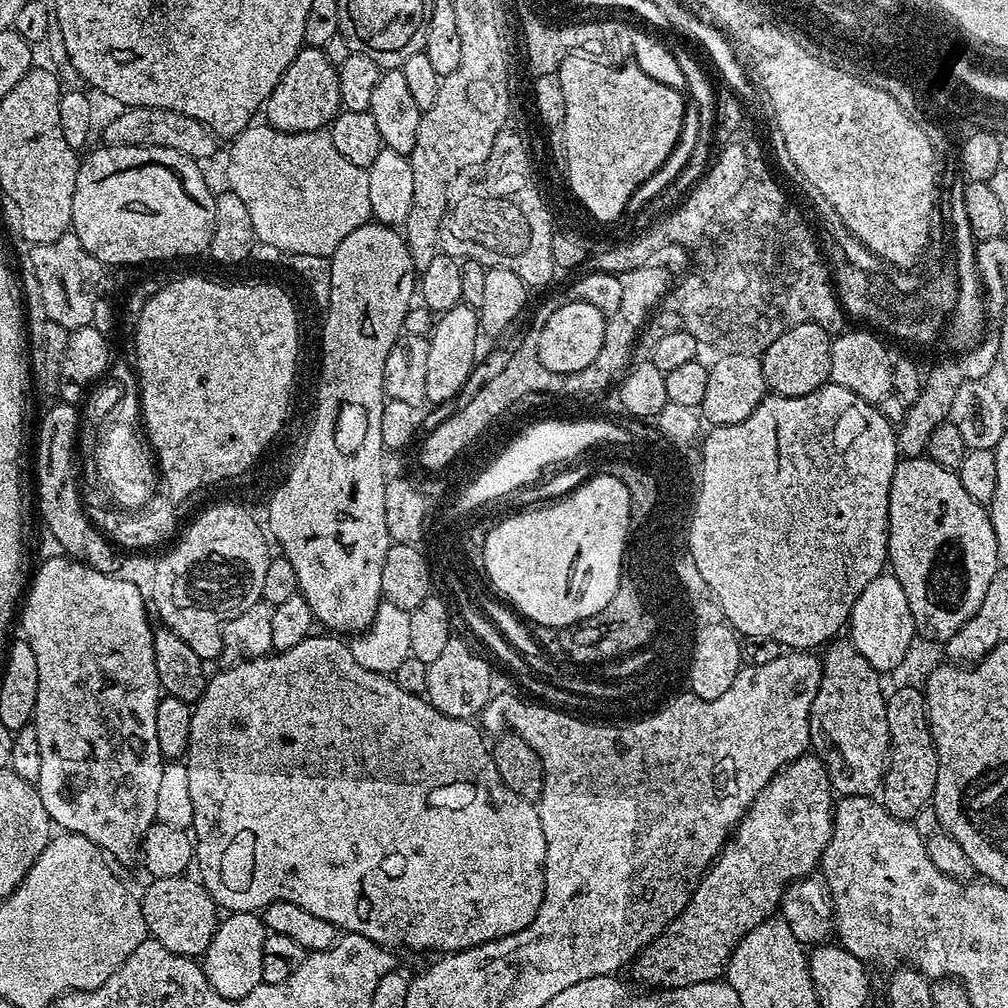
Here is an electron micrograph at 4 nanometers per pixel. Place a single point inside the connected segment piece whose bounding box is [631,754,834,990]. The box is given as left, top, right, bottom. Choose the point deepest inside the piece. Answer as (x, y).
(782, 835)

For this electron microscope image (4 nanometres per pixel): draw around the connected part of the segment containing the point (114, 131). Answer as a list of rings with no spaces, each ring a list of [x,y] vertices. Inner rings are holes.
[[[125,107],[105,126],[103,143],[114,146],[142,146],[145,144],[147,148],[169,148],[178,150],[178,154],[189,156],[191,160],[204,162],[207,156],[215,154],[218,137],[207,124],[181,112],[158,108]]]

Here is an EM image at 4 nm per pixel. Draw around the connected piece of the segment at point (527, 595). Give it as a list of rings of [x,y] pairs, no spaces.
[[[615,474],[609,476],[593,475],[591,479],[581,484],[575,491],[569,492],[563,498],[557,499],[550,503],[549,508],[540,508],[537,512],[520,512],[509,514],[506,518],[508,524],[503,524],[500,529],[488,533],[485,542],[485,570],[487,572],[487,581],[493,589],[502,589],[508,592],[508,596],[512,596],[508,604],[516,600],[512,608],[515,609],[521,617],[533,620],[536,624],[541,624],[544,628],[557,628],[563,630],[570,624],[577,624],[579,620],[590,618],[594,614],[598,614],[598,610],[602,610],[610,602],[610,598],[614,598],[614,594],[622,586],[616,579],[616,568],[620,568],[620,544],[624,544],[624,523],[628,521],[631,513],[630,494],[627,493],[627,486]]]

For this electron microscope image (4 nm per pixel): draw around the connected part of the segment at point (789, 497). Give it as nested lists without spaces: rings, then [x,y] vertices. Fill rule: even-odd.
[[[831,382],[819,388],[817,392],[811,392],[805,396],[777,396],[775,394],[765,395],[764,401],[756,407],[754,414],[750,414],[750,418],[746,418],[737,424],[730,426],[722,426],[721,428],[713,427],[712,433],[705,435],[702,440],[702,455],[700,458],[700,481],[699,492],[696,494],[695,512],[692,518],[692,524],[689,526],[688,534],[688,550],[691,554],[694,565],[697,566],[698,573],[705,579],[706,585],[713,594],[714,600],[720,604],[721,610],[724,611],[724,619],[736,629],[741,637],[761,636],[762,638],[777,640],[788,650],[816,650],[816,647],[827,645],[833,639],[832,636],[840,627],[849,623],[852,607],[854,602],[862,594],[862,590],[866,590],[866,586],[870,586],[870,582],[874,582],[874,578],[878,578],[888,564],[888,495],[890,494],[890,486],[894,478],[894,470],[898,463],[898,432],[894,425],[882,415],[877,405],[871,404],[868,400],[863,400],[858,394],[854,394],[850,390],[846,390],[842,386]]]

